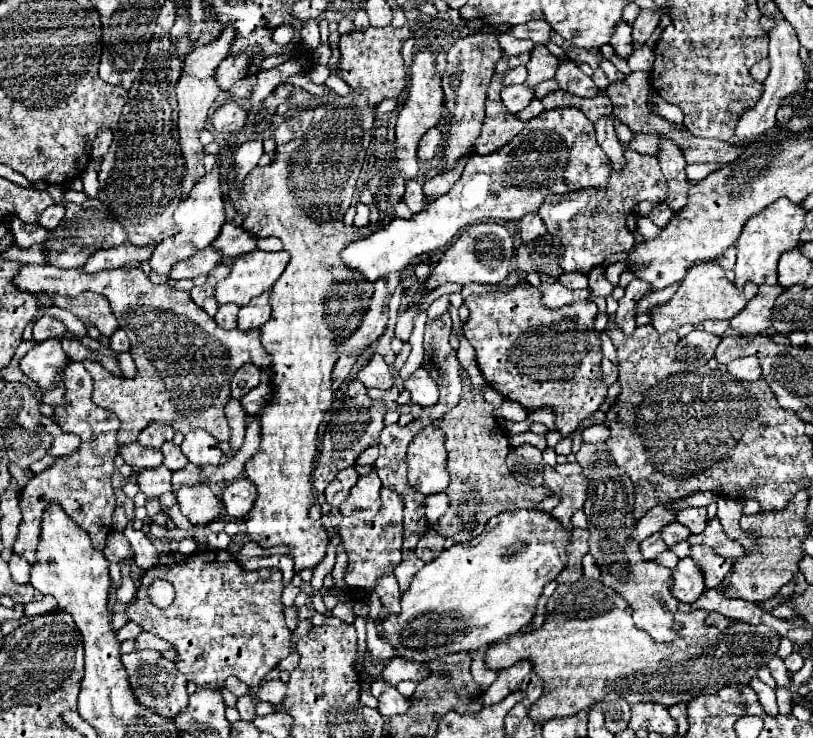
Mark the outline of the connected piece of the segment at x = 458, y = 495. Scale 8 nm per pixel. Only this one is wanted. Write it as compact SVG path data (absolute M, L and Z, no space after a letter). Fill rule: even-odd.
M463 369L461 375L463 395L457 407L453 407L439 425L445 435L445 449L449 453L447 471L451 483L447 487L447 493L451 495L451 505L447 513L439 517L437 529L443 537L451 537L455 543L473 539L477 533L483 531L485 523L493 515L521 507L537 507L537 503L549 495L545 487L521 484L509 475L509 469L505 465L505 457L509 453L507 435L493 419L493 407L485 403L483 391L471 391Z

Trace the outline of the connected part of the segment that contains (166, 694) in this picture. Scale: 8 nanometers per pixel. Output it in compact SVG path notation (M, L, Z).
M133 651L121 657L133 695L139 705L153 709L161 717L175 717L187 705L187 681L177 671L175 663L165 659L159 651Z

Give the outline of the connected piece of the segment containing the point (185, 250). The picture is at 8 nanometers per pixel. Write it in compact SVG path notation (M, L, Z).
M217 167L211 173L207 173L205 177L201 177L201 181L191 189L189 197L179 203L173 219L175 219L179 231L173 237L161 241L161 245L155 247L155 251L149 259L151 269L157 275L165 275L165 277L169 277L175 263L179 263L183 259L189 259L197 251L203 251L205 247L209 247L217 239L217 235L219 235L219 231L225 223L225 207L223 207L221 185L219 185L219 169Z

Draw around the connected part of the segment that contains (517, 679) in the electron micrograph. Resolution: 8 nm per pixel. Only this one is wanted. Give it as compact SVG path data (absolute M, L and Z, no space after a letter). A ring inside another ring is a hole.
M521 661L509 669L503 669L497 673L497 679L491 683L491 687L483 693L483 703L499 703L507 695L521 689L523 679L531 673L531 665Z

